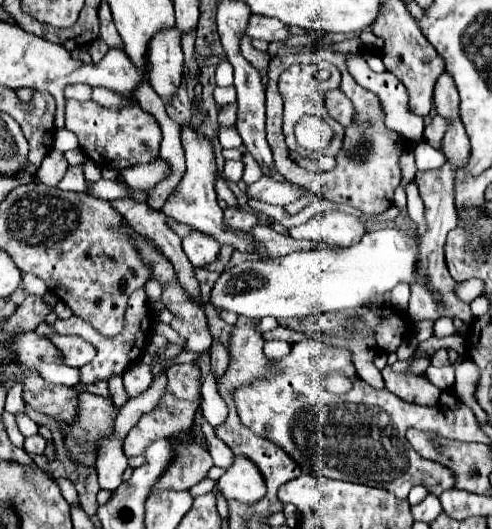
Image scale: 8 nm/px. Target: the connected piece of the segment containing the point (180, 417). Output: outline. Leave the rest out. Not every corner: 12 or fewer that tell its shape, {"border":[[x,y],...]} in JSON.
{"border":[[198,364],[168,368],[168,392],[124,438],[126,456],[190,428]]}

